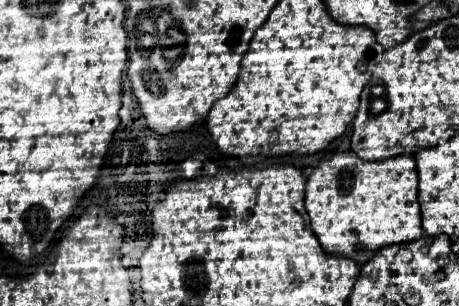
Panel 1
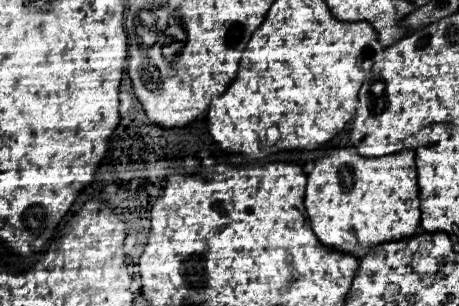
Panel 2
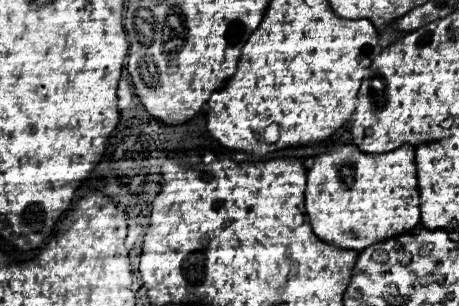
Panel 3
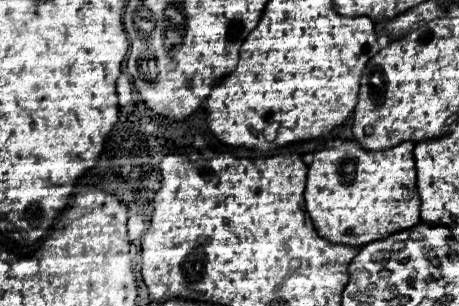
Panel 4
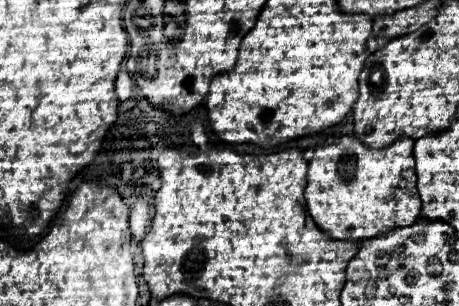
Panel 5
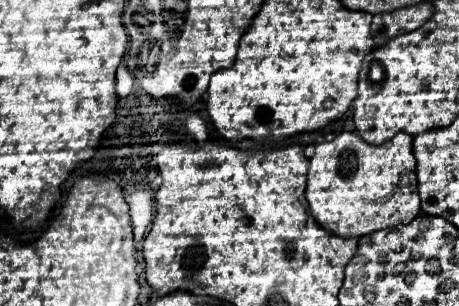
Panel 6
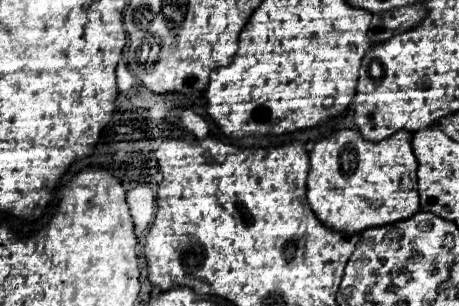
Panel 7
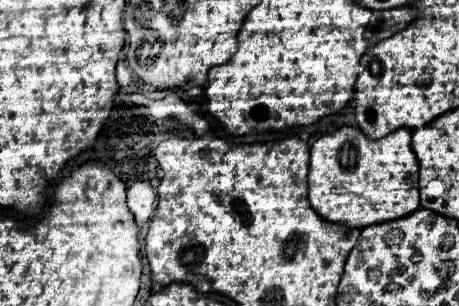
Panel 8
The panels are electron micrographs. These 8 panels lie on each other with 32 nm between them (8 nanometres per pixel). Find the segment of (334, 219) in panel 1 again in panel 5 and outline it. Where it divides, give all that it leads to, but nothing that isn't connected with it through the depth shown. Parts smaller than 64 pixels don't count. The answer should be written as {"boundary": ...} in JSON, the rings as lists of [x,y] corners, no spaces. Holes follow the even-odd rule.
{"boundary":[[[342,136],[336,144],[320,146],[308,168],[306,206],[316,226],[334,240],[362,242],[420,218],[420,198],[412,156],[414,140],[400,138],[392,146],[372,150],[356,136]]]}

